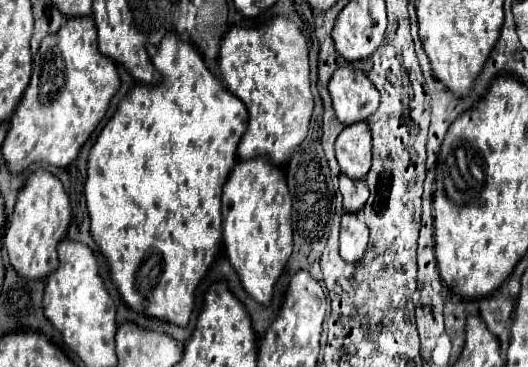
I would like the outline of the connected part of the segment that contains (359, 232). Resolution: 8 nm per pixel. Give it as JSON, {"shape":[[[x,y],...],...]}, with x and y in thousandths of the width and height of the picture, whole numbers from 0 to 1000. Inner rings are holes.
{"shape":[[[652,578],[644,621],[644,698],[655,714],[674,714],[689,698],[693,665],[697,665],[697,616],[674,583]]]}

